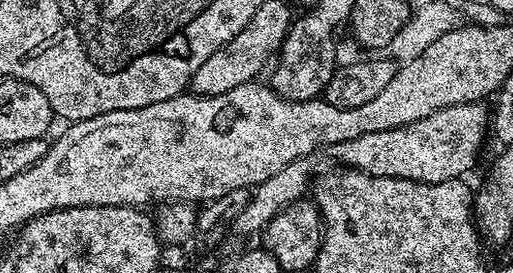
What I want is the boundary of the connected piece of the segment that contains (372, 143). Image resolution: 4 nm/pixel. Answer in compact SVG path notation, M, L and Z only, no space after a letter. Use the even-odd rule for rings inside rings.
M487 103L446 106L418 122L398 126L394 130L378 130L378 134L362 134L350 142L332 144L326 156L340 166L356 168L371 176L402 178L414 182L437 184L447 180L467 177L467 172L476 164L484 135L490 132L490 108Z

